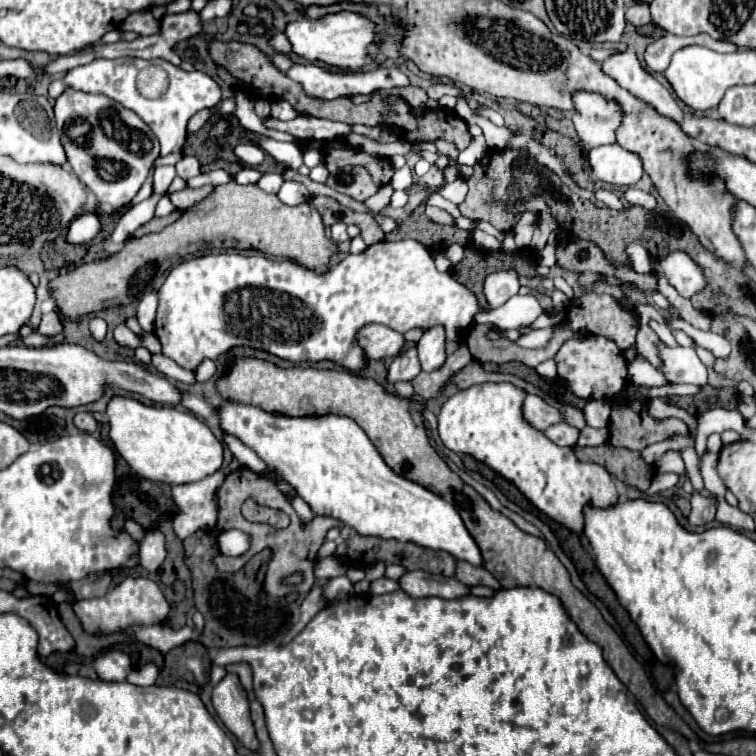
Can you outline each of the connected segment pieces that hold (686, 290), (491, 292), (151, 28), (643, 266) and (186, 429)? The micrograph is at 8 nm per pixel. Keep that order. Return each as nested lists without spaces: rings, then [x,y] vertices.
[[[673,251],[665,259],[655,261],[655,271],[661,271],[669,283],[687,299],[701,291],[705,285],[703,271],[691,261],[685,251]]]
[[[497,271],[485,279],[483,293],[489,301],[489,307],[503,305],[509,297],[519,291],[519,279],[515,271]]]
[[[151,11],[131,13],[131,15],[121,23],[121,29],[125,29],[125,31],[135,31],[135,33],[141,35],[141,37],[157,33],[159,27],[161,27],[161,19],[155,19]]]
[[[631,243],[627,247],[627,255],[629,255],[629,261],[633,263],[633,269],[639,273],[639,275],[647,275],[653,271],[653,261],[647,253],[645,247],[641,247],[639,243]]]
[[[115,395],[115,397],[111,397],[105,415],[109,419],[109,437],[115,445],[115,451],[129,463],[129,467],[139,477],[145,477],[151,481],[163,481],[167,485],[193,483],[193,481],[201,481],[205,475],[215,473],[223,463],[221,441],[209,431],[209,427],[203,421],[199,421],[189,411],[181,411],[175,407],[151,407],[137,399]]]

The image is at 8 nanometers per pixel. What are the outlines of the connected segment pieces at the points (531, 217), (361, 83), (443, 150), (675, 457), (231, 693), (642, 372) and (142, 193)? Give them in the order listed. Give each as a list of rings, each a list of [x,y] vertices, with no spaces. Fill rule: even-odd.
[[[526,211],[523,213],[523,217],[519,220],[519,223],[515,225],[513,231],[515,232],[514,240],[518,248],[529,246],[532,240],[532,236],[536,229],[536,225],[539,222],[537,211]]]
[[[307,63],[307,65],[293,65],[287,75],[293,81],[299,81],[307,95],[311,97],[321,97],[321,99],[337,99],[337,97],[351,97],[355,93],[361,95],[371,95],[371,93],[379,93],[379,91],[393,91],[393,89],[401,89],[410,85],[407,75],[401,73],[397,67],[377,67],[371,71],[329,71],[325,67],[319,67],[315,63]]]
[[[437,139],[437,141],[435,141],[435,147],[437,147],[437,151],[439,151],[441,155],[449,157],[451,161],[455,161],[457,155],[459,155],[459,151],[455,149],[455,145],[453,145],[453,143],[443,143],[443,139]]]
[[[667,451],[655,465],[657,473],[685,473],[685,463],[677,451]]]
[[[227,673],[213,689],[213,709],[223,725],[251,751],[259,751],[259,739],[249,715],[247,693],[239,683],[239,677]]]
[[[637,357],[629,363],[629,381],[635,385],[665,385],[665,377],[649,361]]]
[[[151,167],[149,171],[149,175],[145,183],[142,185],[141,189],[137,193],[137,195],[133,198],[133,201],[131,201],[129,205],[125,205],[123,209],[131,209],[133,205],[137,205],[137,203],[140,203],[141,201],[149,198],[153,194],[153,188],[152,188],[153,171],[154,171],[154,167]]]

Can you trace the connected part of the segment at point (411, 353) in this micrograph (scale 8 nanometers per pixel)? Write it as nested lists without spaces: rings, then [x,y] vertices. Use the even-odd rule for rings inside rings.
[[[405,349],[401,355],[397,355],[387,371],[387,381],[395,385],[397,381],[411,381],[415,375],[421,373],[421,365],[417,359],[415,349]]]

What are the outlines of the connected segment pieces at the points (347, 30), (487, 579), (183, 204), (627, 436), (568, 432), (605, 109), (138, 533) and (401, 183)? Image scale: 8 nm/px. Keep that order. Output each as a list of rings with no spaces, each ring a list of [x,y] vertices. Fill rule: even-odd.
[[[355,13],[327,15],[323,19],[317,19],[315,23],[309,19],[297,19],[287,25],[285,35],[293,45],[293,53],[309,61],[323,61],[327,65],[335,65],[341,69],[361,69],[367,61],[367,53],[373,43],[371,23]]]
[[[457,561],[457,579],[467,587],[487,585],[493,589],[501,589],[499,581],[485,567],[481,567],[481,565],[477,567],[477,565],[471,565],[467,561]]]
[[[205,185],[205,187],[199,187],[199,189],[183,189],[183,191],[175,191],[175,193],[171,193],[169,197],[171,197],[171,201],[173,201],[173,205],[175,205],[177,209],[185,211],[185,209],[189,209],[191,205],[199,203],[201,199],[205,199],[211,191],[213,191],[213,187],[211,187],[211,185]]]
[[[625,391],[619,393],[615,399],[621,401],[621,409],[613,409],[609,421],[609,443],[615,447],[641,451],[651,443],[673,437],[675,433],[689,433],[687,425],[679,419],[657,421],[649,417],[647,403],[641,399],[625,401]]]
[[[555,423],[555,427],[547,427],[543,431],[553,443],[557,445],[567,445],[567,447],[573,447],[577,443],[577,437],[579,437],[579,429],[567,425],[567,423]]]
[[[575,91],[571,95],[573,101],[573,125],[583,141],[586,152],[599,145],[615,143],[615,131],[619,123],[623,123],[623,107],[615,103],[615,99],[603,99],[603,95],[595,95],[589,91]]]
[[[125,517],[123,529],[131,535],[131,539],[133,539],[133,543],[135,543],[135,551],[139,551],[139,545],[141,545],[141,541],[143,541],[143,537],[145,537],[145,529],[143,529],[137,521],[133,521],[131,517]]]
[[[405,165],[401,169],[395,171],[393,179],[391,179],[391,187],[393,189],[409,189],[413,185],[413,175],[411,175],[411,169]]]

